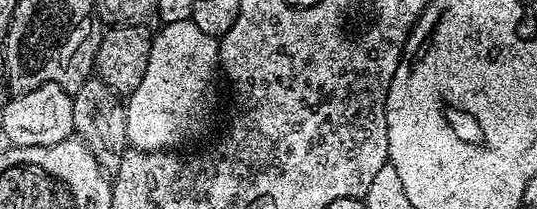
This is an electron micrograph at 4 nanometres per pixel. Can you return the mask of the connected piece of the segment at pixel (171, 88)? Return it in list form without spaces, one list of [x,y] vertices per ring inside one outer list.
[[[193,20],[162,24],[150,42],[148,66],[140,86],[129,93],[126,105],[127,145],[136,152],[164,152],[173,149],[206,112],[206,99],[220,72],[219,41],[204,34]]]

